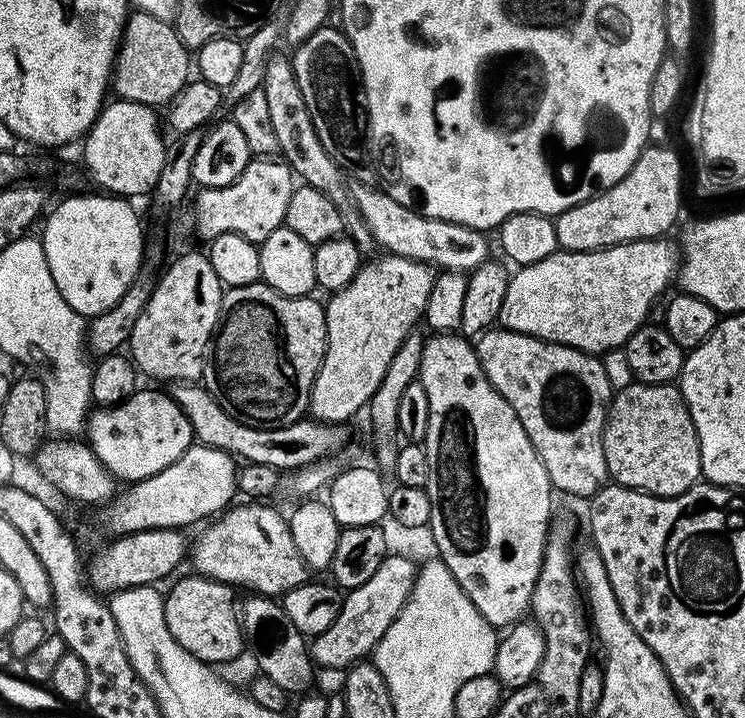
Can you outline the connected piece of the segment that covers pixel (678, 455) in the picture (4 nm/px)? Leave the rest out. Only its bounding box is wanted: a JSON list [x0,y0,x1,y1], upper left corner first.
[604,382,702,496]

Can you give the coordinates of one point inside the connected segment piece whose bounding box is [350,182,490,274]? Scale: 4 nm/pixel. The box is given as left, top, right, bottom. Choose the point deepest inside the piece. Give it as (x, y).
(447, 246)

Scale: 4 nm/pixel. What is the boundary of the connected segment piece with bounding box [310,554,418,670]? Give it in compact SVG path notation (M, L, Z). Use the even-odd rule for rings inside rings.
M388 555L369 580L351 589L343 597L338 618L334 618L332 625L322 634L311 637L310 655L313 665L347 670L353 664L371 657L376 651L377 642L384 637L386 630L390 630L390 622L394 622L402 606L406 606L417 571L417 561L412 561L410 557Z

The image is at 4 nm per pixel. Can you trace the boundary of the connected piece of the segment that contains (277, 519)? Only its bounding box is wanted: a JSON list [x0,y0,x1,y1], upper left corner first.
[190,502,310,598]

